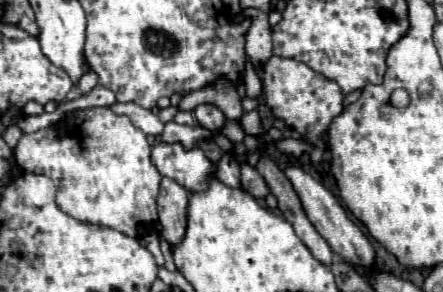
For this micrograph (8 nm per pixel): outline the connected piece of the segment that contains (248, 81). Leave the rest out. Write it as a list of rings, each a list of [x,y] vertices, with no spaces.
[[[247,57],[244,84],[246,88],[246,95],[250,98],[259,98],[262,94],[262,80],[260,79],[256,68],[251,60]]]

